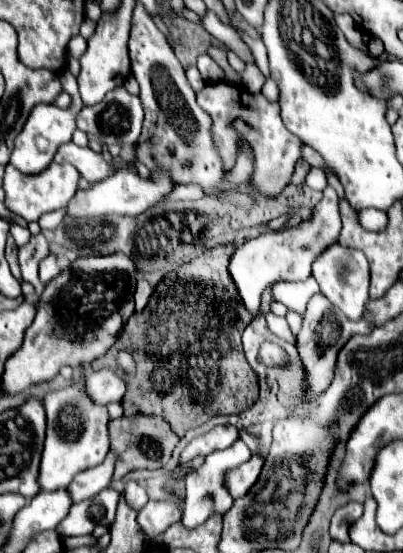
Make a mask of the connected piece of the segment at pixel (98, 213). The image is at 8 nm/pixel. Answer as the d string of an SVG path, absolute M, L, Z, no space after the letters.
M120 167L108 179L94 183L90 191L78 191L68 203L68 215L72 217L104 217L104 215L140 215L160 203L178 183L166 169L150 171L150 179L142 179L136 171Z

